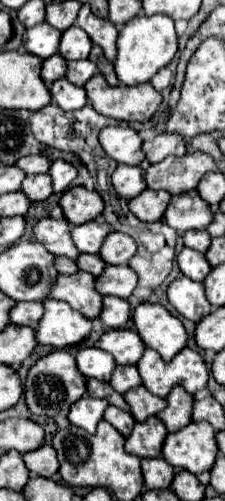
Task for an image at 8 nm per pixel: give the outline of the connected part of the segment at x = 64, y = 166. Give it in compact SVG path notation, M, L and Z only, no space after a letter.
M55 160L51 164L51 170L49 170L51 178L53 178L53 192L61 194L65 192L71 182L77 178L77 168L71 164L71 162L65 162L65 160Z

